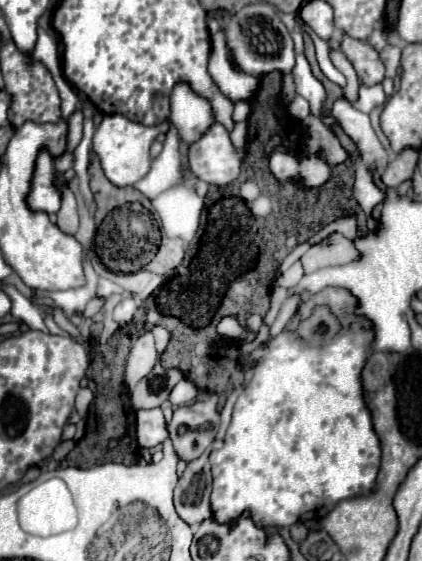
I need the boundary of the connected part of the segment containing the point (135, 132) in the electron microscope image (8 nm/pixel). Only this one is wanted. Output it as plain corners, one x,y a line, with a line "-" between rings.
105,115
101,125
97,127
95,135
93,135
93,151
97,153
99,161
103,163
103,171
107,175
107,179
111,183
115,183
117,187
127,187
127,185
135,185
149,167
149,147
155,141
155,137
163,131
169,129
169,123
157,125
157,127
145,127
141,123
133,123
123,115

